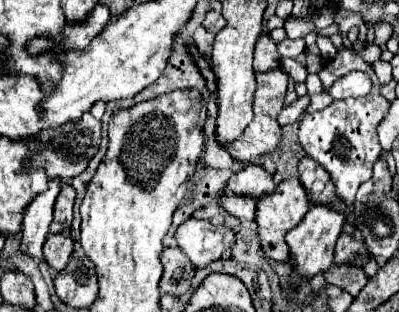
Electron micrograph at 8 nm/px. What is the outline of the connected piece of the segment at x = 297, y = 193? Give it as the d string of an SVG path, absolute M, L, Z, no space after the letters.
M289 178L283 180L273 194L267 194L263 198L257 200L257 212L255 212L255 222L259 228L259 244L261 250L265 252L267 258L273 258L277 262L287 262L289 260L289 248L285 242L285 234L295 228L295 224L299 224L299 220L303 220L303 216L307 214L307 210L311 208L311 202L307 198L305 188L301 186L299 178Z

